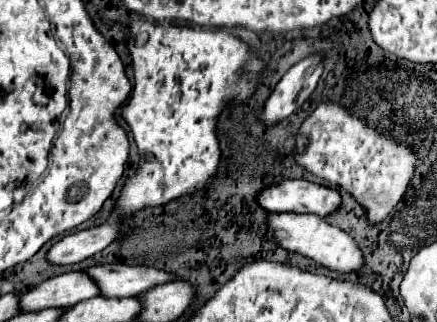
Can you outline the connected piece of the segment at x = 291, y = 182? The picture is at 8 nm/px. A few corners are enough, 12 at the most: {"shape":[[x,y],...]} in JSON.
{"shape":[[305,179],[267,185],[255,201],[269,213],[327,217],[337,191]]}

